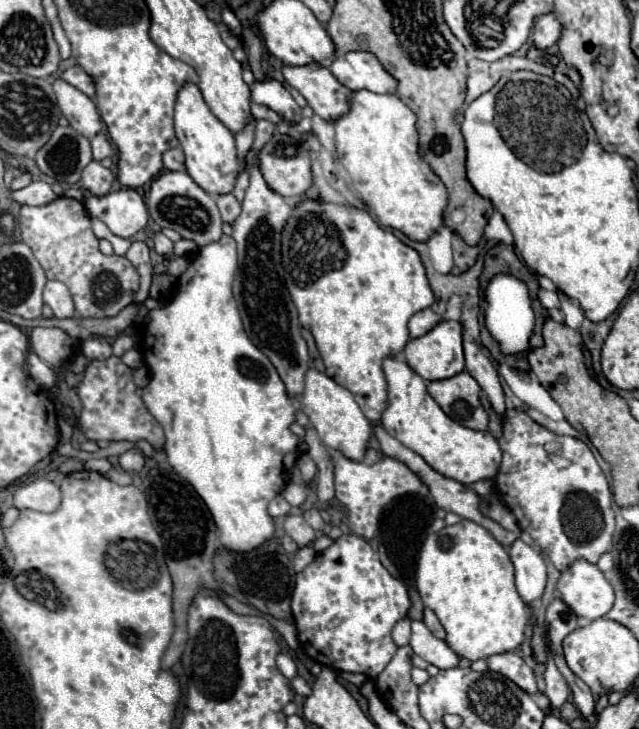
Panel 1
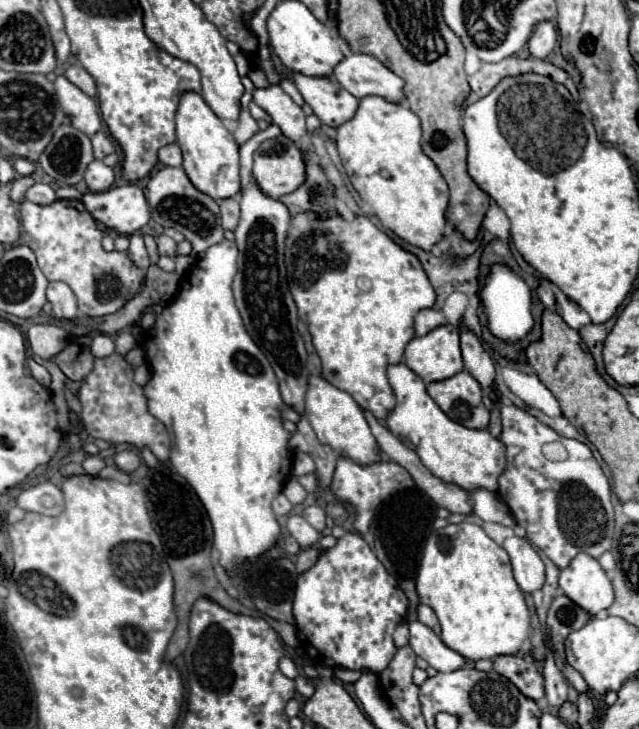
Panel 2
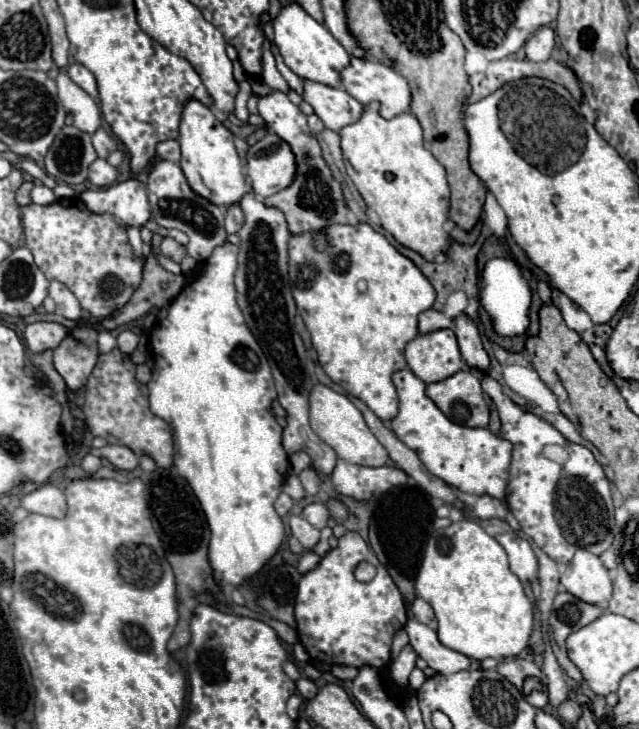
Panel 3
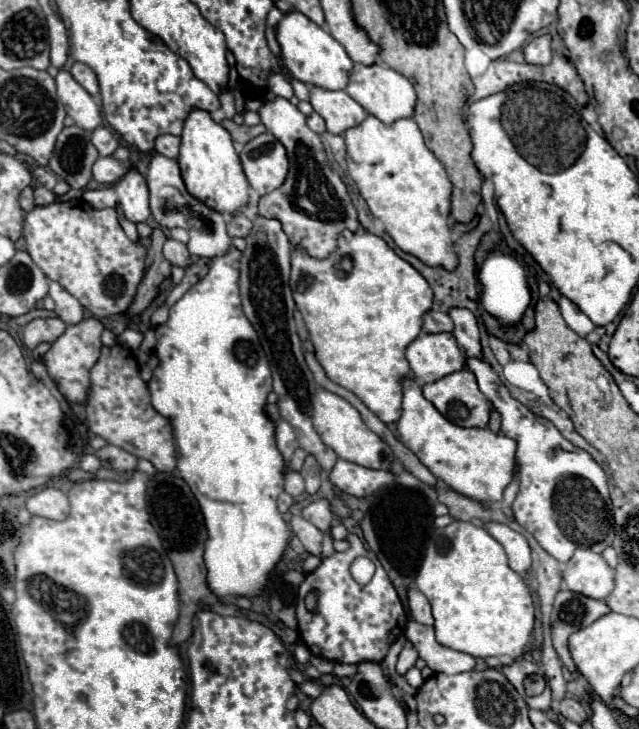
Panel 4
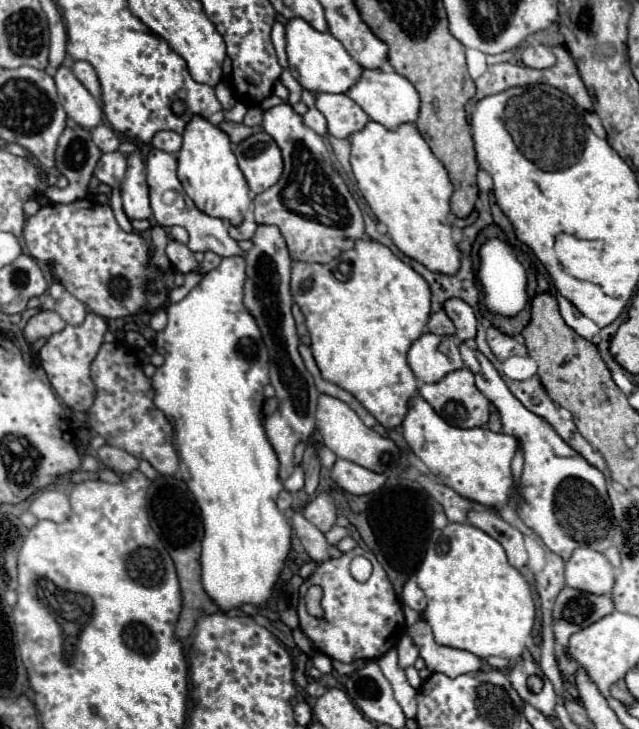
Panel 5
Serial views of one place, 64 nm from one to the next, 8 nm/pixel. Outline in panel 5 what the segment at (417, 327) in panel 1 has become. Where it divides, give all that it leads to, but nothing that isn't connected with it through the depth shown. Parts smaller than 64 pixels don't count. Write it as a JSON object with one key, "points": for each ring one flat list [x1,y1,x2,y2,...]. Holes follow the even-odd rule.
{"points":[[436,312,436,314,430,316,428,330,432,334,448,334,448,336,454,336,456,334,456,326,452,324,452,320,444,312]]}

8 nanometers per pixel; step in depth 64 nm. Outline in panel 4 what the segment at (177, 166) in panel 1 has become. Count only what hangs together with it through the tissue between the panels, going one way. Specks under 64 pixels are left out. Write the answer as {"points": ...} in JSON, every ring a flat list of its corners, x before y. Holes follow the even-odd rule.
{"points":[[158,136,156,138,156,152,158,154,164,154,168,158,178,158,178,148,180,148,180,138,178,136]]}

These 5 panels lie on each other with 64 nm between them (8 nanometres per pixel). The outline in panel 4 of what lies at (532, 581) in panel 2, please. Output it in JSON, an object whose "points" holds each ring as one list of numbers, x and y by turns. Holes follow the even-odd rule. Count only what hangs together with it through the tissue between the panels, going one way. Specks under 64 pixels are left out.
{"points":[[486,522,484,528,504,546,512,570,522,574,522,572,526,572,530,568,530,564,532,564,530,546,528,546,526,538,520,532,512,530,506,524,500,524,500,522]]}

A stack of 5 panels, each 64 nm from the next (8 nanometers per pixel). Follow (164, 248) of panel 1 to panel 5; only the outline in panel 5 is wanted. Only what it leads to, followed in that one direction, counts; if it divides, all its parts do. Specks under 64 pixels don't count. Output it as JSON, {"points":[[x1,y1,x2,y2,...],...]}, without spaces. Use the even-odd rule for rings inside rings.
{"points":[[170,240,168,242,168,248,166,248,166,254,168,258,172,260,172,266,176,272,180,274,188,274,188,272,200,272,202,266,196,262,194,254,180,242,176,240]]}

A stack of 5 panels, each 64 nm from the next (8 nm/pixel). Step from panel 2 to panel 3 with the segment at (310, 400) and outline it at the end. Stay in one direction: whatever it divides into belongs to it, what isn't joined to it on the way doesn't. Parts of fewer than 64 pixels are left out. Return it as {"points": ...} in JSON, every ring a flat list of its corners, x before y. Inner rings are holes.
{"points":[[316,384,310,394,310,426,338,454,338,458,346,462,376,468,376,466,386,466,390,460,388,452,384,452,384,446,364,424,360,410,346,396,330,390,324,384]]}

